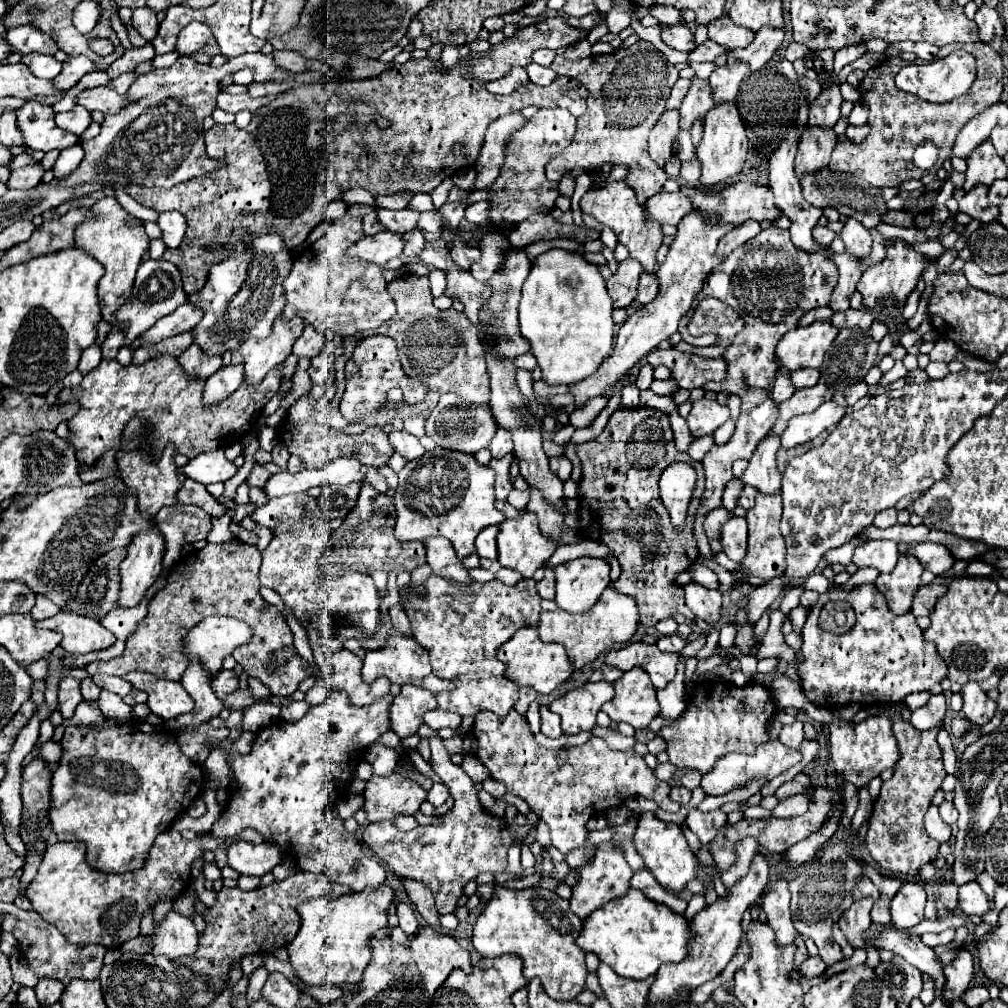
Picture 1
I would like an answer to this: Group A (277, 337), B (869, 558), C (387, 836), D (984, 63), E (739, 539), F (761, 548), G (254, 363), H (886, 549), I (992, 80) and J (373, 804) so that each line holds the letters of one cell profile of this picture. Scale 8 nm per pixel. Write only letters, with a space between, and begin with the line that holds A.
A G
B H
C
D I
E
F
J

